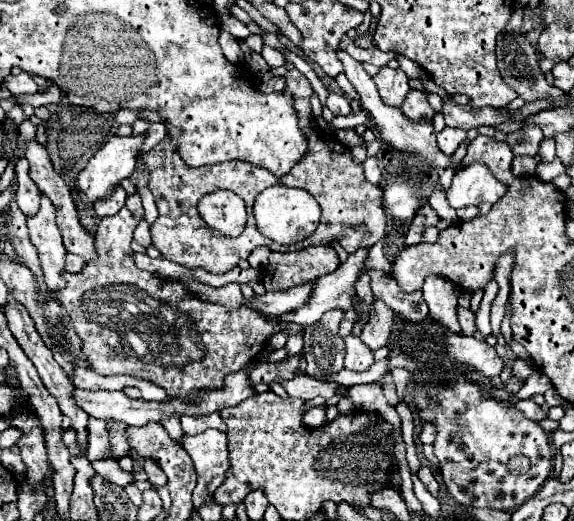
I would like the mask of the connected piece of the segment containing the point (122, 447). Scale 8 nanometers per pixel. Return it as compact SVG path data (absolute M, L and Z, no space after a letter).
M108 420L110 444L112 444L112 450L114 450L114 456L116 456L116 458L122 458L122 456L128 456L128 454L130 454L130 444L128 444L128 440L126 440L126 436L124 436L124 428L126 428L124 422Z

